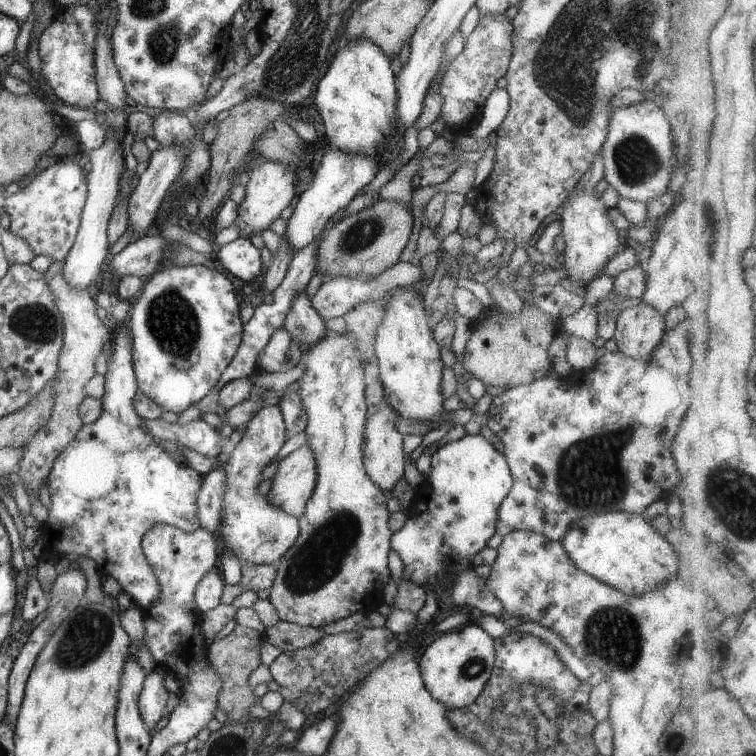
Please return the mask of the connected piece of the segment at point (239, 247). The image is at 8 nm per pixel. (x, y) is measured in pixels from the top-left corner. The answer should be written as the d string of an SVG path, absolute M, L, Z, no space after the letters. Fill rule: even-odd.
M237 237L235 240L220 246L215 258L219 260L219 264L225 270L246 283L261 273L259 251L248 237Z

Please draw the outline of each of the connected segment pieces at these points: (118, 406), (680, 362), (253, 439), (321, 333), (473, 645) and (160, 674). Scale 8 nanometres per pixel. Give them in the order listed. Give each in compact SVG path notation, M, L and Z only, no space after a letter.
M126 326L114 330L111 336L113 354L106 362L104 374L104 392L101 396L101 412L95 422L81 425L73 435L69 446L61 450L49 469L46 485L49 492L47 506L47 522L40 524L42 549L40 559L57 561L65 554L79 554L95 560L96 566L107 576L113 576L121 589L129 594L137 607L146 607L157 600L159 584L153 576L153 570L147 562L141 548L141 538L145 530L153 524L169 524L183 530L193 532L200 526L195 516L195 500L201 486L202 476L176 463L169 453L165 452L153 436L149 436L141 424L145 418L139 418L133 408L133 396L137 392L137 382L133 374L133 348L131 336Z
M700 301L689 305L672 317L664 329L661 342L651 350L651 354L647 356L647 360L645 358L643 360L641 358L627 358L627 356L623 356L619 351L605 352L603 356L596 360L597 364L594 366L592 372L589 372L589 388L576 386L573 382L565 380L564 377L551 378L547 376L533 382L508 387L501 394L492 396L487 410L485 424L503 443L502 453L506 458L512 478L510 491L505 494L505 498L501 500L501 504L497 507L494 534L505 536L508 532L522 530L543 534L546 539L558 541L565 536L567 526L575 518L585 518L585 516L593 516L593 514L611 511L623 511L643 515L645 508L651 502L658 499L671 498L672 491L677 486L677 482L679 482L679 471L675 466L675 461L671 454L671 440L673 440L673 436L677 432L681 419L690 403L690 390L688 387L689 371L691 362L694 360L695 351L699 347L689 336L687 326L691 324L688 320L691 317L696 317L698 313L702 313L703 316L706 314Z
M277 405L261 407L255 412L241 432L241 440L221 465L225 472L222 523L217 530L220 549L229 550L240 564L276 564L299 534L298 518L267 502L267 497L257 492L261 471L273 460L277 450L287 439L281 411Z
M305 291L297 292L285 316L284 329L299 346L301 354L307 352L321 338L325 338L327 329L323 322L324 320L313 310L312 301L309 301Z
M474 622L445 631L425 648L419 658L423 684L431 698L446 709L455 710L471 704L489 680L494 662L493 639Z
M160 663L154 666L152 671L145 675L142 682L141 692L137 697L137 708L142 718L143 724L149 734L155 734L155 724L163 720L165 702L168 698L168 691L164 686L166 671Z

